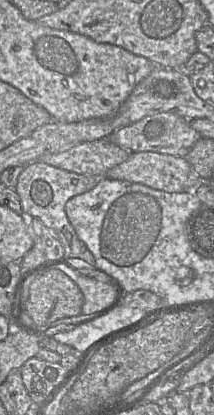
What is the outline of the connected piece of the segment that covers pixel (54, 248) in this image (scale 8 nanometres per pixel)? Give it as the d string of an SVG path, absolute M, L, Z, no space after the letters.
M27 218L27 223L33 234L33 247L18 261L22 274L43 263L64 257L63 245L40 220Z

